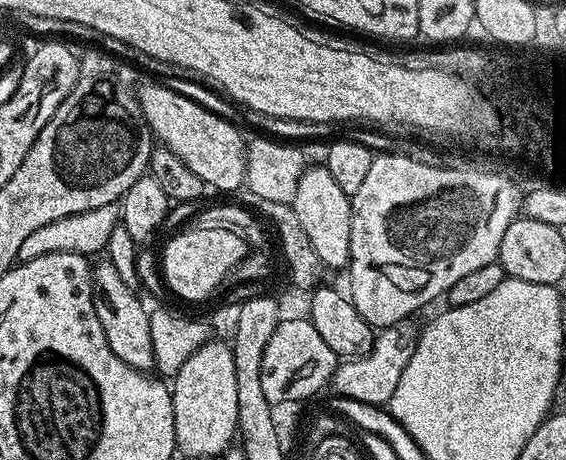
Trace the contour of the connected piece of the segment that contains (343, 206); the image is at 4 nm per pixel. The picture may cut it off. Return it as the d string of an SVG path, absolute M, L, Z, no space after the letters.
M322 163L311 169L310 166L303 168L300 183L296 183L296 195L292 202L296 219L300 219L304 235L308 235L316 255L327 270L345 270L350 263L350 198L351 194L340 191L336 179L332 179Z

